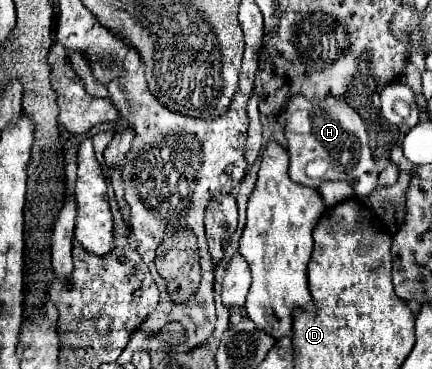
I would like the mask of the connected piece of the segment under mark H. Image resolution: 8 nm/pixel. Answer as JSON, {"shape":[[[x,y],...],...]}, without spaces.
{"shape":[[[295,94],[285,108],[285,138],[287,138],[287,152],[289,152],[289,176],[295,182],[301,182],[311,188],[319,188],[323,180],[347,180],[353,184],[357,196],[367,198],[375,190],[381,190],[383,186],[379,184],[379,172],[377,166],[371,158],[369,150],[369,134],[365,130],[365,124],[361,116],[341,98],[327,96],[313,104],[309,98],[303,94]]]}

